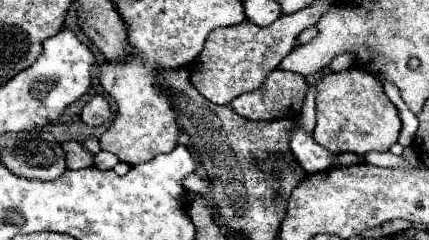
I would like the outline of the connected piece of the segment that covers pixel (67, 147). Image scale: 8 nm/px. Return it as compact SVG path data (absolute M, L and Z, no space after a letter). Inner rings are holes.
M62 142L62 150L66 154L66 166L70 170L80 170L92 166L92 154L88 154L78 142Z

